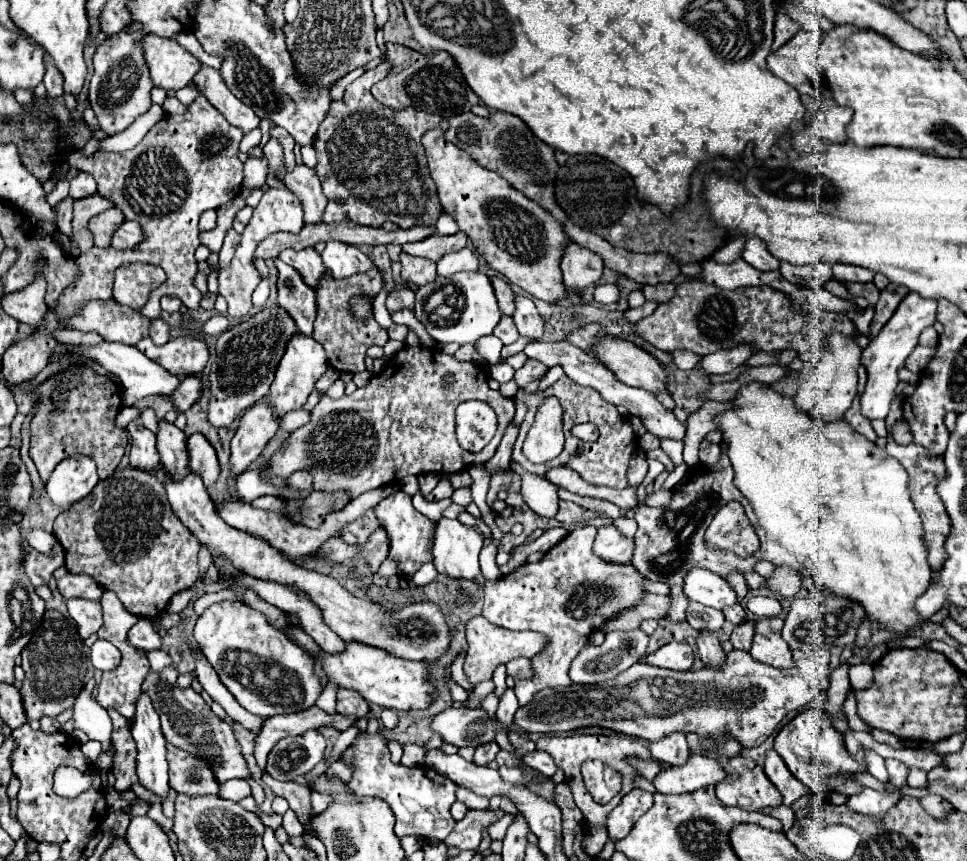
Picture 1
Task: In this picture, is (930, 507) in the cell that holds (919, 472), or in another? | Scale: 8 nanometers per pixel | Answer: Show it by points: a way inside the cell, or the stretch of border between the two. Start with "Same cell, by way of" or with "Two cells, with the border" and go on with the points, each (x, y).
Same cell, by way of (919, 497)

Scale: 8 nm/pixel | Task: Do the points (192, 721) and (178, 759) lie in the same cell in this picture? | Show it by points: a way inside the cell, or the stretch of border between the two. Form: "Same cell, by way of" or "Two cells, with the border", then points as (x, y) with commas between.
Two cells, with the border (167, 743), (174, 744), (174, 746), (189, 752), (189, 755), (197, 756), (205, 761), (205, 763), (208, 763), (213, 775), (220, 784)

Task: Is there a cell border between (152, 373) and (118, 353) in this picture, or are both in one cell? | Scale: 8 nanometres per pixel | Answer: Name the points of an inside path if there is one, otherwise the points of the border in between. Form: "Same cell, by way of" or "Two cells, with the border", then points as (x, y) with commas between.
Same cell, by way of (136, 362)

